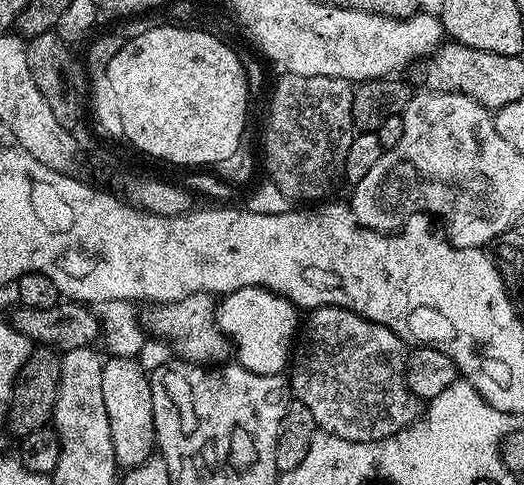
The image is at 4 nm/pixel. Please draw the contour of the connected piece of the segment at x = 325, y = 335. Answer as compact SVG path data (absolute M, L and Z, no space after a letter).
M330 305L312 310L306 317L309 318L306 321L304 318L303 324L299 329L299 336L295 341L295 352L291 357L291 368L288 370L287 380L291 386L292 396L296 400L301 401L303 407L308 407L311 410L311 415L315 415L315 423L322 434L338 437L339 439L347 439L348 441L382 441L388 437L398 436L406 427L422 416L422 402L407 387L407 379L405 378L407 345L406 342L401 340L399 335L395 335L395 331L391 331L374 321L368 321L365 317L360 317L358 313L352 313L349 309L340 309Z

